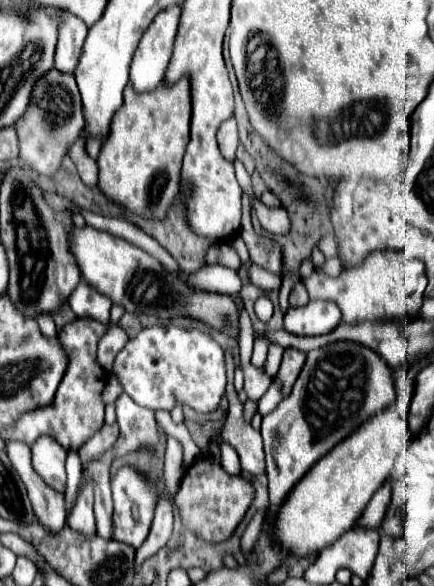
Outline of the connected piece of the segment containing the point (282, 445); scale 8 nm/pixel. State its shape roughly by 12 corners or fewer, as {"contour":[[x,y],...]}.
{"contour":[[355,341],[307,353],[263,417],[269,509],[369,417],[395,373]]}

